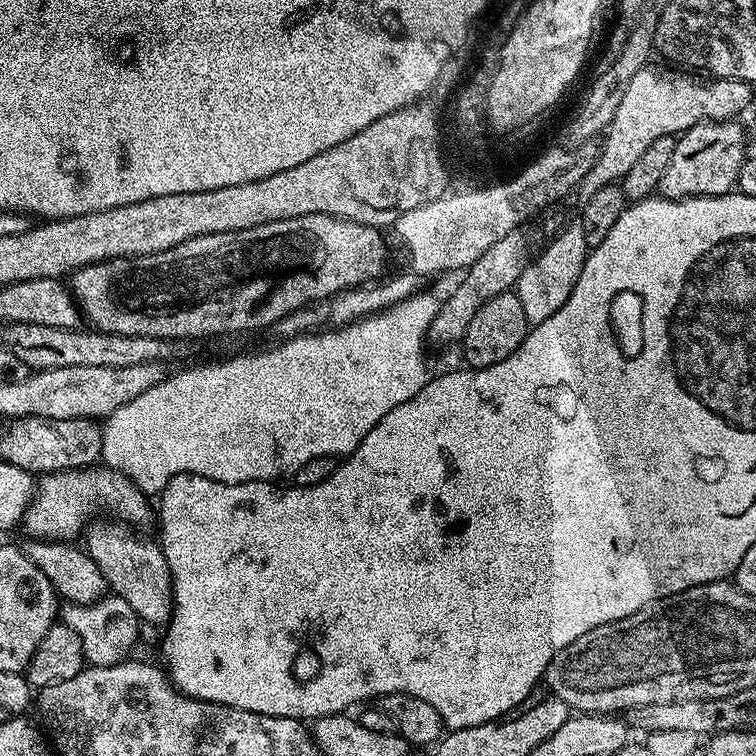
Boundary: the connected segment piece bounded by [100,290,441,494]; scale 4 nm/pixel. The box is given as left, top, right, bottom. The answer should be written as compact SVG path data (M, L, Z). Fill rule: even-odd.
M423 290L417 291L415 295L409 297L408 300L398 301L395 305L390 308L379 311L375 315L365 316L363 319L357 320L355 323L350 323L344 327L337 327L335 330L324 330L319 334L311 334L306 336L298 336L289 339L287 342L280 342L275 348L274 346L269 347L268 360L260 360L260 416L116 416L113 412L103 421L102 424L102 450L100 451L103 463L115 470L120 472L124 476L129 476L139 488L143 490L145 494L159 494L163 492L166 482L170 478L174 478L179 472L189 472L191 476L205 476L210 478L214 482L222 482L223 484L245 484L251 480L262 480L265 482L276 482L279 481L279 476L291 477L302 465L306 462L310 462L310 458L322 458L323 456L335 456L337 458L347 457L348 453L354 451L356 447L362 442L362 438L366 438L366 434L370 434L370 430L374 430L374 426L378 426L378 422L382 418L386 418L386 414L390 414L390 410L394 406L402 406L402 402L406 402L414 394L418 394L418 390L422 390L422 386L426 386L430 379L430 371L424 365L424 340L426 344L426 337L428 336L428 327L432 325L432 320L436 316L436 311L440 309L441 301L435 300L428 292Z

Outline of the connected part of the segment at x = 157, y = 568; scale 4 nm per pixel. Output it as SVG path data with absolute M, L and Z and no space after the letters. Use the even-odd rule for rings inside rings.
M102 520L102 523L93 523L84 534L85 551L94 560L96 567L102 571L109 589L130 603L131 609L137 614L143 623L165 625L171 619L172 614L172 575L169 572L169 564L165 560L164 552L159 543L144 540L131 532L129 527L118 522Z

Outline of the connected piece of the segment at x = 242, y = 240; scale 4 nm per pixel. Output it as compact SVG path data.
M306 214L298 218L286 218L278 222L270 222L262 226L254 226L250 230L238 230L226 234L206 234L202 238L190 238L190 242L182 242L170 250L162 250L149 256L131 256L129 260L107 260L79 268L70 277L70 291L76 297L77 305L85 321L89 320L91 327L97 332L113 332L114 335L153 336L156 339L200 340L203 336L220 336L223 332L252 332L255 328L271 329L282 318L292 311L315 305L324 300L331 300L348 288L356 288L376 282L385 275L384 244L380 241L379 227L370 224L359 224L353 220L343 220L337 216L326 214Z

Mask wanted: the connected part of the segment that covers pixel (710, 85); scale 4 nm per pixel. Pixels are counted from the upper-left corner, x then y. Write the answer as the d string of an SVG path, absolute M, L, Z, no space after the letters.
M650 62L642 70L638 70L638 73L634 74L634 77L627 84L626 90L619 100L618 110L615 111L615 118L611 120L606 129L600 156L597 155L590 171L583 176L582 181L574 189L574 197L576 196L579 205L583 205L586 201L594 198L594 194L602 190L603 186L623 181L630 168L638 162L638 157L655 139L678 136L704 120L735 119L739 117L738 114L744 111L752 100L754 88L751 84L732 79L707 78L687 69L660 64Z

